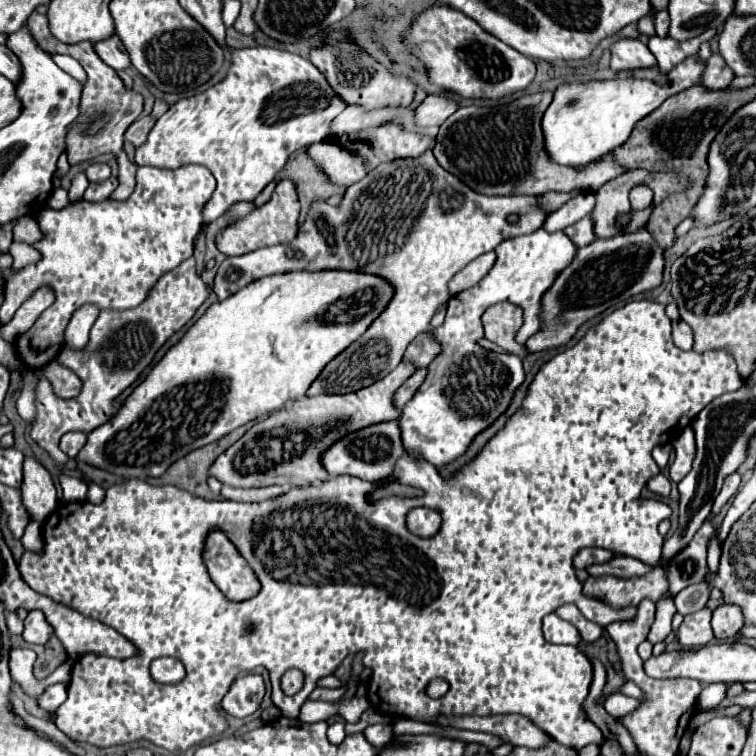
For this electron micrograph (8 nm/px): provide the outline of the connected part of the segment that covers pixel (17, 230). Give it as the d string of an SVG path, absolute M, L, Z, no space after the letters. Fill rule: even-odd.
M23 216L17 220L18 222L14 226L13 240L18 242L24 242L32 245L36 241L40 240L42 233L35 219L31 216Z

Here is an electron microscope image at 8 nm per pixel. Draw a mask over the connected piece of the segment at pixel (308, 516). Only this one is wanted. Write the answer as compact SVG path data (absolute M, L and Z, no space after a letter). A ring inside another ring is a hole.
M648 299L630 301L624 307L612 311L600 323L592 325L586 331L586 335L574 347L558 353L548 363L544 363L540 367L540 371L534 375L534 381L530 383L530 387L526 391L526 397L522 401L522 407L506 421L504 429L498 431L486 443L486 447L468 465L464 465L460 471L456 471L452 477L446 479L444 475L440 475L440 471L434 465L430 465L424 459L410 457L410 453L400 457L398 459L398 475L392 475L392 479L402 483L402 485L412 485L416 489L422 489L420 497L396 497L396 495L392 495L392 497L384 497L384 499L376 501L376 497L372 497L372 493L376 489L374 483L364 481L360 477L352 477L352 475L338 475L338 477L330 477L330 481L324 481L320 485L298 487L296 491L288 491L288 493L278 495L276 499L266 499L266 501L260 501L260 503L236 503L236 501L226 501L226 499L206 501L206 499L194 497L194 495L190 495L182 489L174 489L174 487L168 487L168 485L166 487L152 487L142 479L126 479L124 483L112 485L106 491L106 499L100 505L92 505L88 501L62 503L62 505L56 507L56 513L52 513L48 517L48 521L44 523L44 527L42 527L44 549L46 551L44 553L26 551L22 555L22 561L18 565L22 579L36 593L46 595L52 601L62 603L62 605L82 613L84 617L98 619L98 621L114 627L118 633L122 633L132 643L136 643L136 647L140 649L140 657L138 659L110 659L110 657L102 657L102 655L80 655L76 659L76 663L72 665L72 679L68 683L68 697L56 709L56 721L54 723L70 739L92 743L96 747L114 747L114 745L126 745L126 743L146 739L146 741L150 741L150 743L154 743L154 745L158 745L158 747L162 747L162 749L166 749L174 755L180 755L186 749L190 749L194 745L200 745L202 741L206 741L210 737L216 737L216 735L220 735L228 729L226 711L222 709L220 703L222 703L222 697L226 695L228 687L232 685L232 681L236 679L238 673L250 671L252 667L258 667L258 665L264 665L270 671L274 705L282 711L284 717L296 719L302 703L308 699L308 695L312 693L312 689L316 687L316 681L320 677L332 675L334 669L340 665L340 661L346 659L348 655L364 653L362 663L364 663L364 667L372 669L372 685L368 685L368 701L372 703L374 709L378 709L386 715L400 715L400 717L406 717L406 719L412 719L412 721L422 721L422 723L434 725L438 721L438 717L518 713L518 715L528 717L536 727L540 727L544 733L548 733L552 739L556 739L558 743L562 743L566 747L582 749L588 743L600 745L604 735L586 717L586 711L582 707L586 697L588 697L590 683L592 683L590 659L584 657L582 651L578 651L570 645L548 643L542 637L542 619L544 619L544 615L554 613L558 607L562 607L566 603L574 603L588 621L596 621L600 625L608 625L610 621L618 621L618 619L622 621L626 617L634 617L636 607L626 607L622 611L616 611L616 609L610 609L606 603L602 603L598 599L586 597L582 593L582 583L576 577L572 559L584 547L602 547L602 549L610 549L616 555L638 557L640 561L644 561L648 565L654 565L654 563L660 561L664 537L658 535L656 527L662 519L668 519L672 515L672 509L666 503L640 497L640 491L646 485L646 479L654 477L654 473L660 473L658 465L652 459L652 449L656 445L668 443L672 437L676 437L674 429L678 427L680 419L682 419L682 429L684 429L690 421L694 421L696 413L706 407L706 403L710 403L718 395L738 391L742 385L744 385L744 379L740 377L734 359L726 351L692 353L692 351L678 349L672 341L672 335L670 335L670 319L664 313L664 305L660 305L656 301L648 301ZM314 497L318 497L318 501L334 501L334 505L330 505L330 503L320 503L320 505L318 503L306 503L306 507L302 507L302 501L314 501ZM412 507L430 507L430 509L434 509L442 515L442 527L434 537L422 539L422 537L412 535L406 529L406 513ZM212 529L224 531L226 537L236 545L238 553L248 561L248 565L256 573L256 577L260 581L260 591L258 591L256 597L246 599L242 603L234 603L234 601L226 599L222 595L222 591L208 577L208 573L204 569L204 563L202 563L202 547L204 547L204 537ZM158 657L180 659L186 667L186 677L176 685L164 685L164 683L154 681L152 675L150 675L150 663ZM288 669L300 669L304 673L304 687L294 697L284 695L282 689L280 689L280 677ZM432 679L448 681L450 689L444 697L430 699L426 695L426 685Z

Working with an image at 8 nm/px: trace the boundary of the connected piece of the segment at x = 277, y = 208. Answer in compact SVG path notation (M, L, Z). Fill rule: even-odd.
M282 179L270 201L262 207L256 207L248 217L228 225L218 237L218 249L224 251L224 255L244 255L250 251L256 251L258 247L268 247L268 245L278 245L278 243L290 243L298 232L298 218L300 217L300 203L298 203L298 195L296 195L296 187L290 179ZM252 241L252 243L248 243Z

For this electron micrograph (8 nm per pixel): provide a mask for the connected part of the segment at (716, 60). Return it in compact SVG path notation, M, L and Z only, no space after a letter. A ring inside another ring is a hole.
M714 53L708 61L706 61L706 69L702 73L702 79L700 79L700 85L704 89L710 89L710 91L716 91L716 89L724 89L728 87L730 79L734 77L734 73L730 73L730 69L726 67L726 63L722 61L722 57L718 53Z

